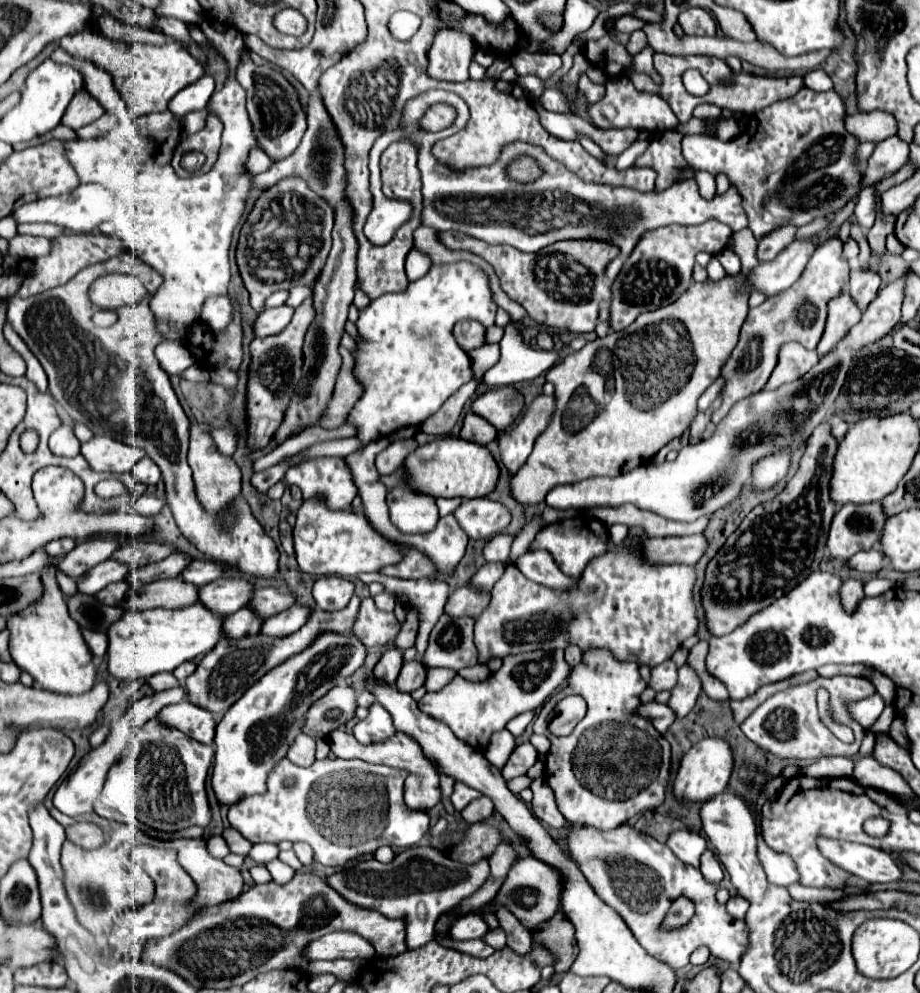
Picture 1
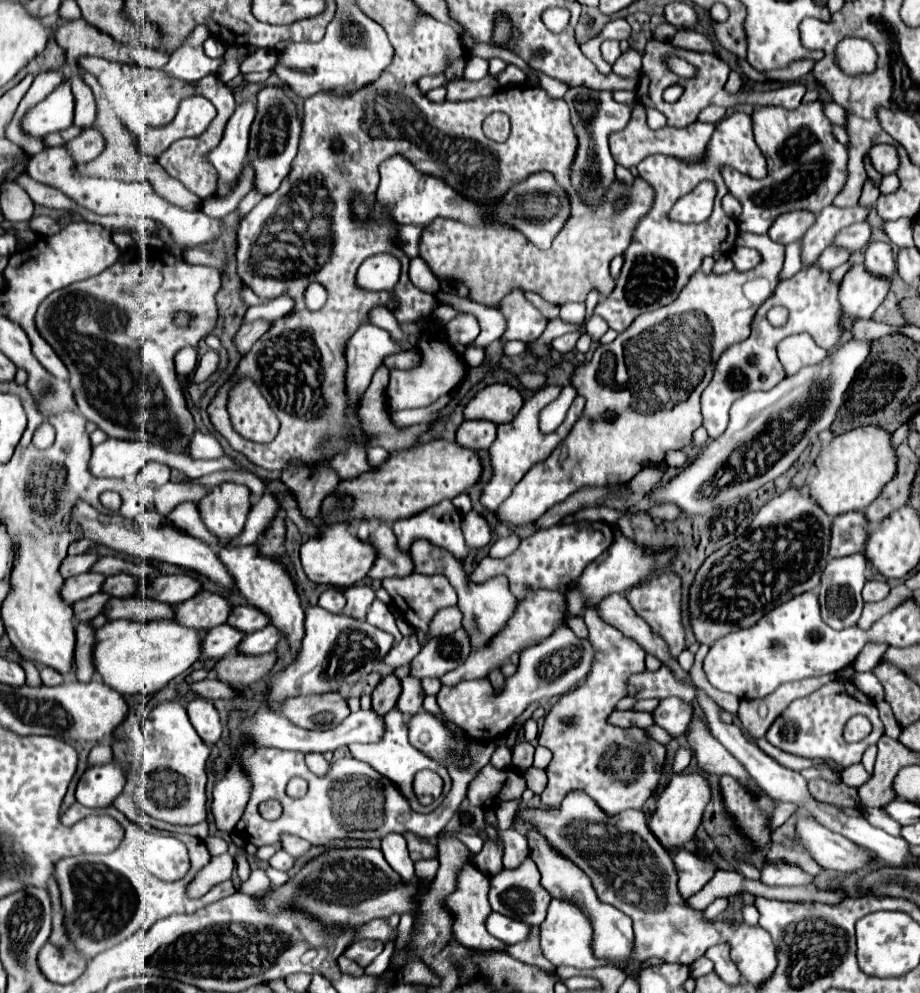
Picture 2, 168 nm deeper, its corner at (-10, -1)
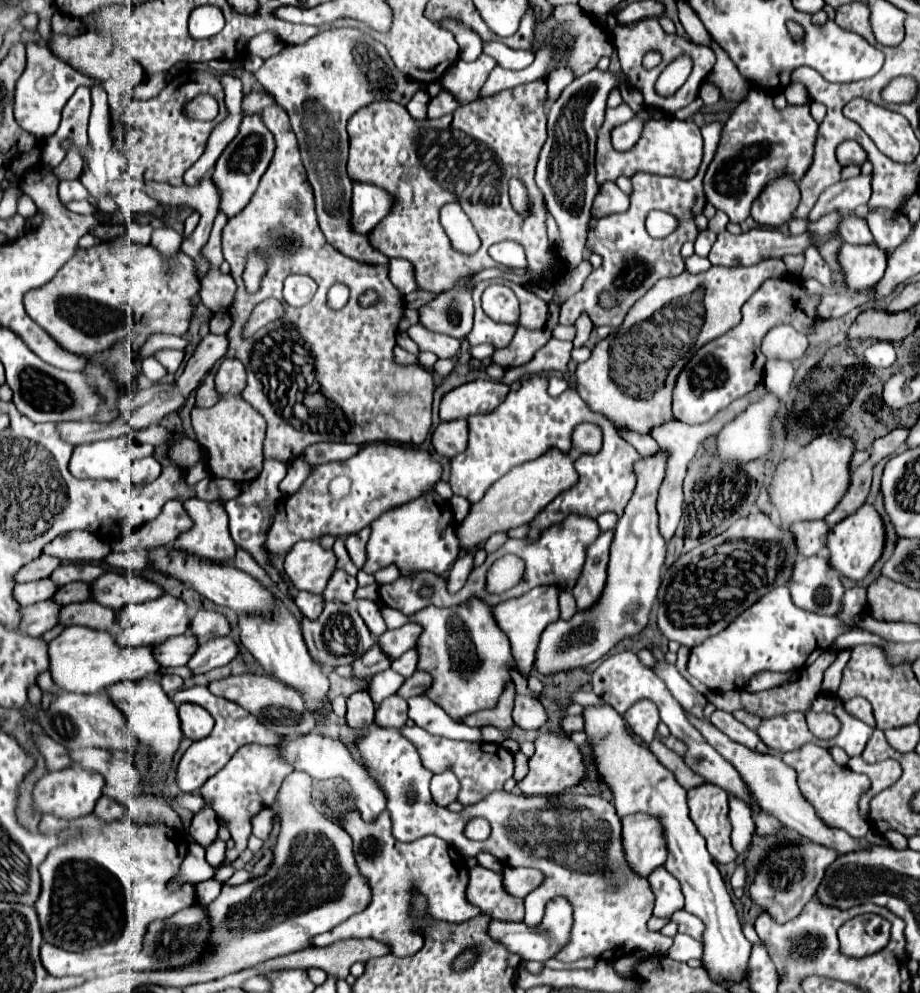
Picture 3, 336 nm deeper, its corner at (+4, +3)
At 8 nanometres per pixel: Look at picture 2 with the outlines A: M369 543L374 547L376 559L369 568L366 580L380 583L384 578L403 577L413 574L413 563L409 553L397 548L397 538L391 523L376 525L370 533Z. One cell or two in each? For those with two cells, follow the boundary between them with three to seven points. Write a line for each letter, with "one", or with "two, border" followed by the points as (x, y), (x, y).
A: one

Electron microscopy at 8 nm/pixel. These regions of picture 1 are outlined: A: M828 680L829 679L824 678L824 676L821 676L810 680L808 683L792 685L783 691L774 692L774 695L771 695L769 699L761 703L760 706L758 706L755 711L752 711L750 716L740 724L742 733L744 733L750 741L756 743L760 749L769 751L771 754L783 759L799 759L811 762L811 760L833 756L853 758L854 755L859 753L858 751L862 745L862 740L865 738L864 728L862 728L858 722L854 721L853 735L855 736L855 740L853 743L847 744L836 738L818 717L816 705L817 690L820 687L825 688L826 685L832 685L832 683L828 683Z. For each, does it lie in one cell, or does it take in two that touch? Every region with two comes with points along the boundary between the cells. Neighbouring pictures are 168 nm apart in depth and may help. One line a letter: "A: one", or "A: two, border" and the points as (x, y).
A: one

